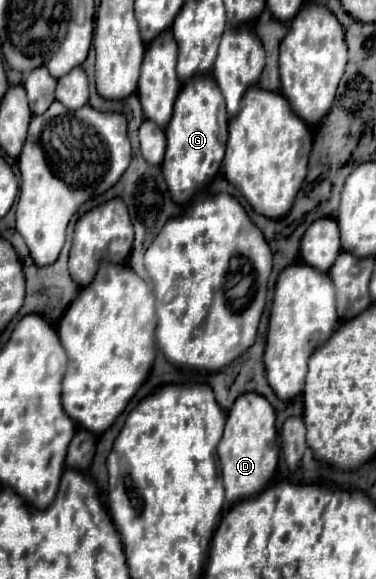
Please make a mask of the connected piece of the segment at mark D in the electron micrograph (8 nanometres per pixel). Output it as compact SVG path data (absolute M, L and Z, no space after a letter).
M250 392L250 394L242 394L234 402L232 410L228 412L224 436L218 444L218 456L224 472L226 500L230 504L256 496L270 484L278 466L280 446L276 432L276 414L264 396Z

